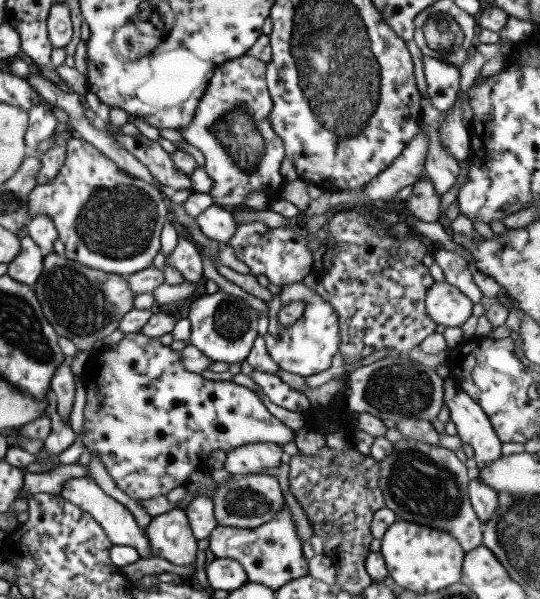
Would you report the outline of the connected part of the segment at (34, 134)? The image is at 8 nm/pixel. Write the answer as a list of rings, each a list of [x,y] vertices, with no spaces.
[[[45,102],[31,108],[26,114],[28,115],[28,125],[23,137],[24,146],[28,153],[39,156],[39,153],[35,152],[37,144],[53,135],[59,126],[57,126],[54,116],[46,108]]]

